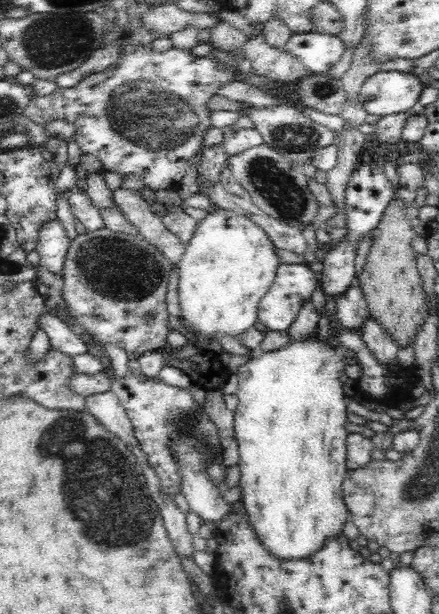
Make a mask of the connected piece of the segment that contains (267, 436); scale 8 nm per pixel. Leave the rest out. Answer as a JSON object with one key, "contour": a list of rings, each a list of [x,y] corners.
{"contour":[[[317,333],[311,340],[289,340],[289,344],[281,350],[275,352],[262,352],[254,359],[241,365],[237,371],[238,376],[238,405],[234,411],[235,438],[238,442],[238,450],[241,452],[241,458],[238,465],[241,466],[241,486],[243,486],[243,504],[245,504],[245,514],[247,521],[253,526],[253,531],[264,544],[266,550],[276,558],[282,560],[301,560],[317,554],[319,548],[325,548],[327,538],[335,538],[335,535],[341,534],[343,525],[347,522],[348,508],[345,506],[342,493],[342,482],[346,477],[348,467],[346,466],[347,456],[347,404],[345,403],[345,392],[341,384],[341,374],[347,366],[347,353],[342,351],[332,340],[321,340]]]}

